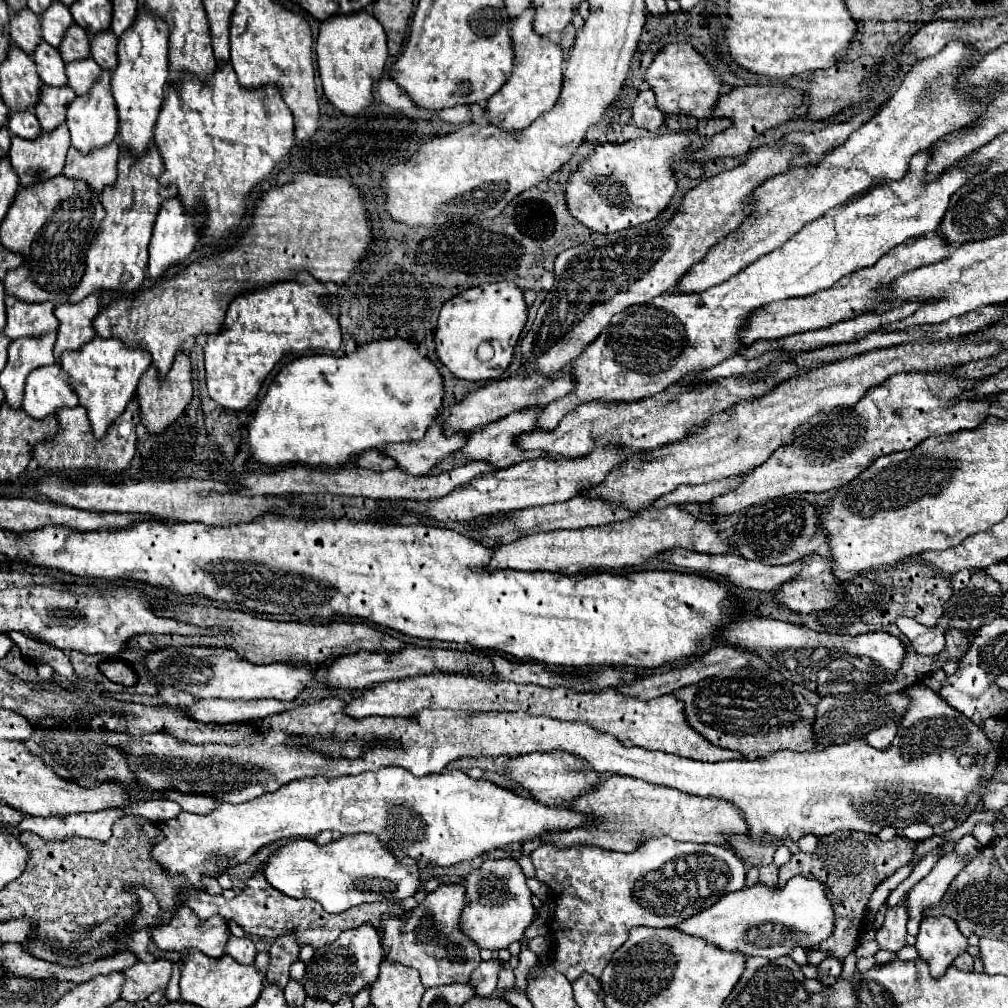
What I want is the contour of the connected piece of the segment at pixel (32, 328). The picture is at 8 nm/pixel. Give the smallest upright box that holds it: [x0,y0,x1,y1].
[4,295,58,339]

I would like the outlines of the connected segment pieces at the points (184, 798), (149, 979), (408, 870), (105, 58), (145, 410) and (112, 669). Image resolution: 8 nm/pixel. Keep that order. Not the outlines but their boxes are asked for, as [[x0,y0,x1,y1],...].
[[162,791,218,815],[120,959,172,1001],[264,833,422,913],[90,31,118,71],[138,353,192,433],[99,659,138,685]]

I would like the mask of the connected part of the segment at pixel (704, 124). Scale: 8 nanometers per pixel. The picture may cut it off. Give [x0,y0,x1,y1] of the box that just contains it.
[694,119,730,137]

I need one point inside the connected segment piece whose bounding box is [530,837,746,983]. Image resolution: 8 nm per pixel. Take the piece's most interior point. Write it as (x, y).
(600, 895)

